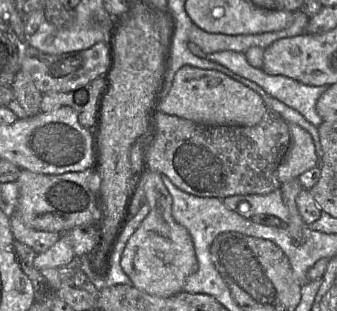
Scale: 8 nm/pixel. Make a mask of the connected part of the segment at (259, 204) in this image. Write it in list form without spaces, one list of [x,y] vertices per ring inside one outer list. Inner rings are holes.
[[[281,188],[265,195],[233,195],[223,199],[224,205],[244,218],[268,214],[278,217],[283,224],[288,224],[289,211],[283,202]]]

